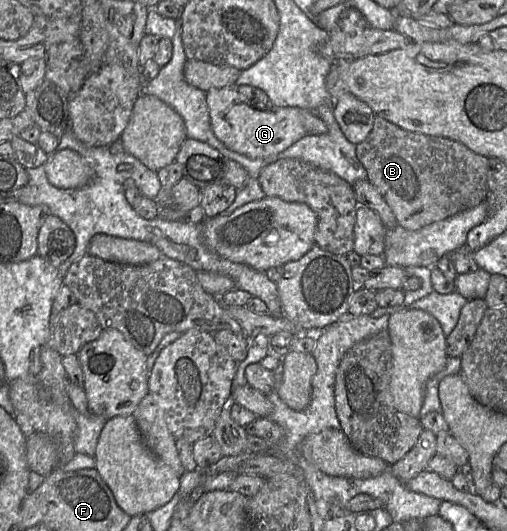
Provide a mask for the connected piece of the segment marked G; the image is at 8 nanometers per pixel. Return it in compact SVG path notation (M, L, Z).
M234 85L222 88L211 88L206 91L206 102L209 109L211 127L215 136L232 151L250 158L272 157L290 147L307 133L304 128L303 115L312 113L299 107L280 107L273 105L269 108L257 108L242 96Z

